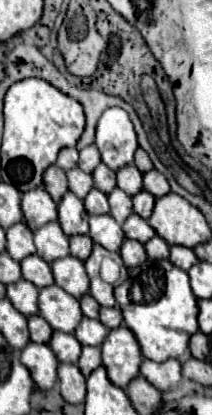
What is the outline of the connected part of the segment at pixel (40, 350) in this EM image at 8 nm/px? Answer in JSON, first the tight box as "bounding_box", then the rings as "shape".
{"bounding_box":[20,342,58,390],"shape":[[[28,342],[20,354],[20,362],[28,368],[34,384],[40,390],[50,390],[58,378],[58,360],[48,344]]]}

